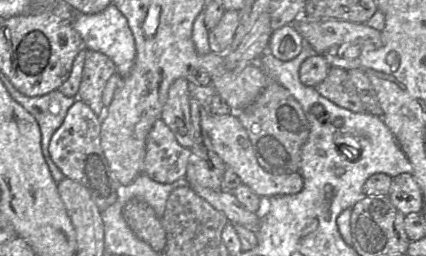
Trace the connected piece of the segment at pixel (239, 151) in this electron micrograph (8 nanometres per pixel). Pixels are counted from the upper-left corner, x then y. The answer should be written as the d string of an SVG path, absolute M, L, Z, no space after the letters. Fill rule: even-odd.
M209 112L205 119L205 127L215 152L225 165L239 176L243 184L247 185L261 198L295 195L303 189L304 180L300 172L276 175L266 171L259 165L247 131L235 114L213 115Z

